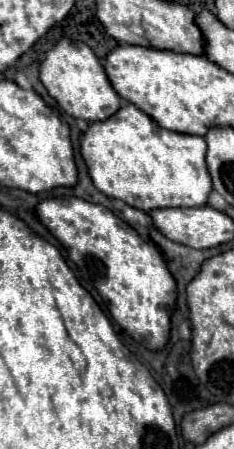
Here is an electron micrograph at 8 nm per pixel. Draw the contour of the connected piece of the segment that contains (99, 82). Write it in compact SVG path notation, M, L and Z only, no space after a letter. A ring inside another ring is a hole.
M60 38L46 52L40 64L40 82L66 114L82 118L86 122L96 122L98 118L110 118L110 114L114 114L114 110L118 110L120 106L120 96L110 86L96 54L84 42L70 42L66 38Z

